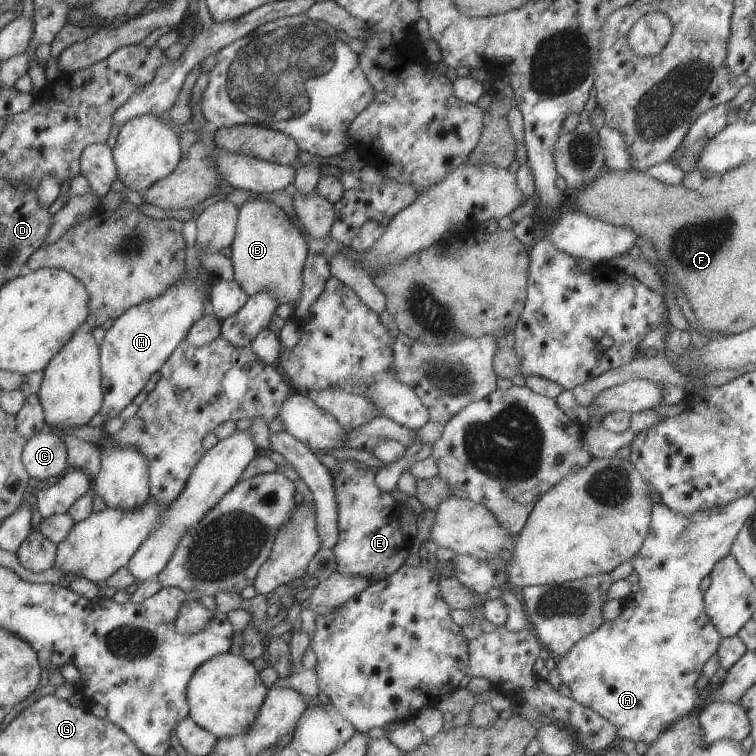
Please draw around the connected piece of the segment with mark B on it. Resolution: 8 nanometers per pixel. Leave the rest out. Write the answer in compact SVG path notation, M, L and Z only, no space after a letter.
M249 198L237 207L235 234L230 244L234 281L247 296L267 290L278 305L291 304L295 308L301 296L307 236L272 201Z

